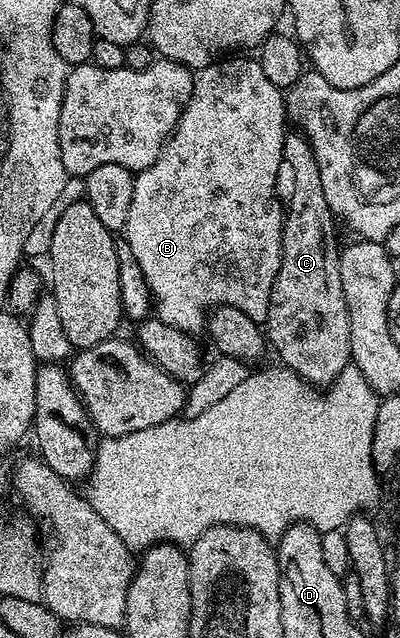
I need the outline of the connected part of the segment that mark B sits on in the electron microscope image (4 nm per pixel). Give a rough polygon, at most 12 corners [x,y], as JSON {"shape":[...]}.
{"shape":[[197,71],[125,238],[167,327],[267,317],[289,116]]}

